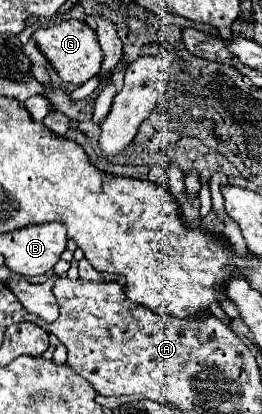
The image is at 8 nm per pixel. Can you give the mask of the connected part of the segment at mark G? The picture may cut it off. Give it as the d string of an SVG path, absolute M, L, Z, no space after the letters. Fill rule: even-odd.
M69 19L53 27L37 29L33 33L33 39L37 41L37 47L41 53L47 57L47 61L53 65L53 69L59 73L59 77L67 83L83 85L91 77L95 77L101 71L101 61L103 61L103 51L99 49L95 31L79 19Z

